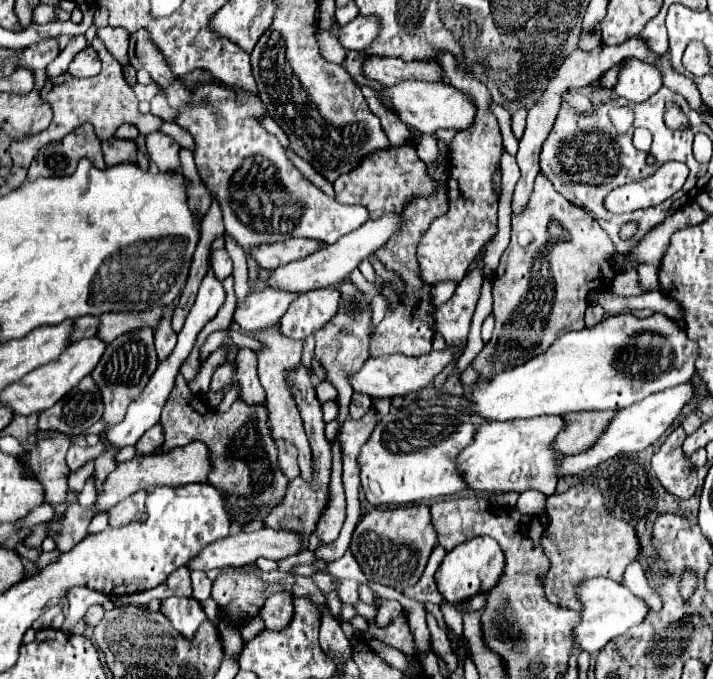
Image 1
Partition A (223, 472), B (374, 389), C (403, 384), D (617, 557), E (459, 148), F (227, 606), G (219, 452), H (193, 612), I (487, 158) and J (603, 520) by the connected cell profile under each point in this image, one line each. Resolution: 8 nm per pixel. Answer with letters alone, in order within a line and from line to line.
A G
B C
D J
E I
F
H

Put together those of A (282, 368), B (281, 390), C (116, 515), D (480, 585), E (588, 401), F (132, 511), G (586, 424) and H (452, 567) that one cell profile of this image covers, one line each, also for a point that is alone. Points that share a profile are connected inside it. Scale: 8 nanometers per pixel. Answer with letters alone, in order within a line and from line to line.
A B
C F
D H
E
G

